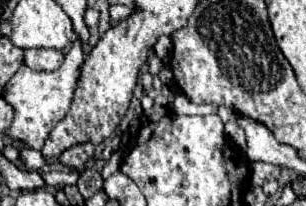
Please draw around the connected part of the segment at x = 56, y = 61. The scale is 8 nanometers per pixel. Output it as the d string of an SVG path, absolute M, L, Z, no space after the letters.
M51 48L25 50L25 64L33 70L53 72L61 66L61 60L65 60L65 54L61 50L51 50Z

